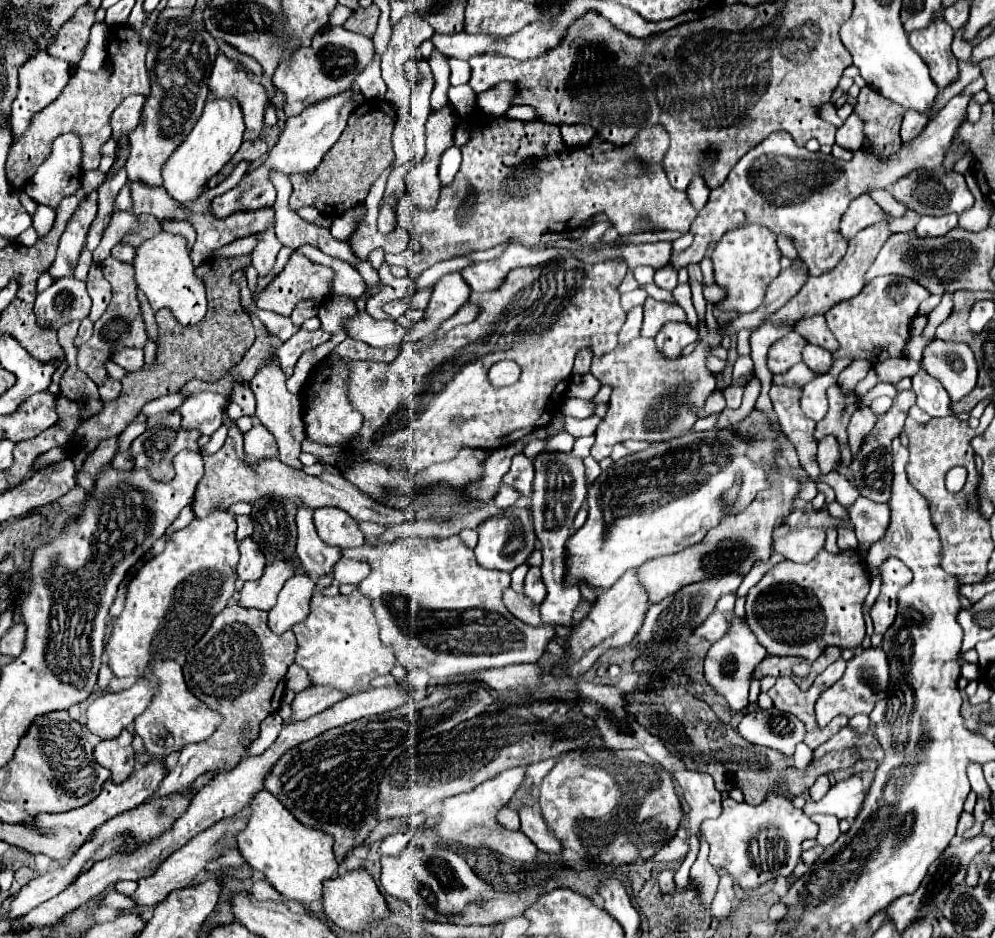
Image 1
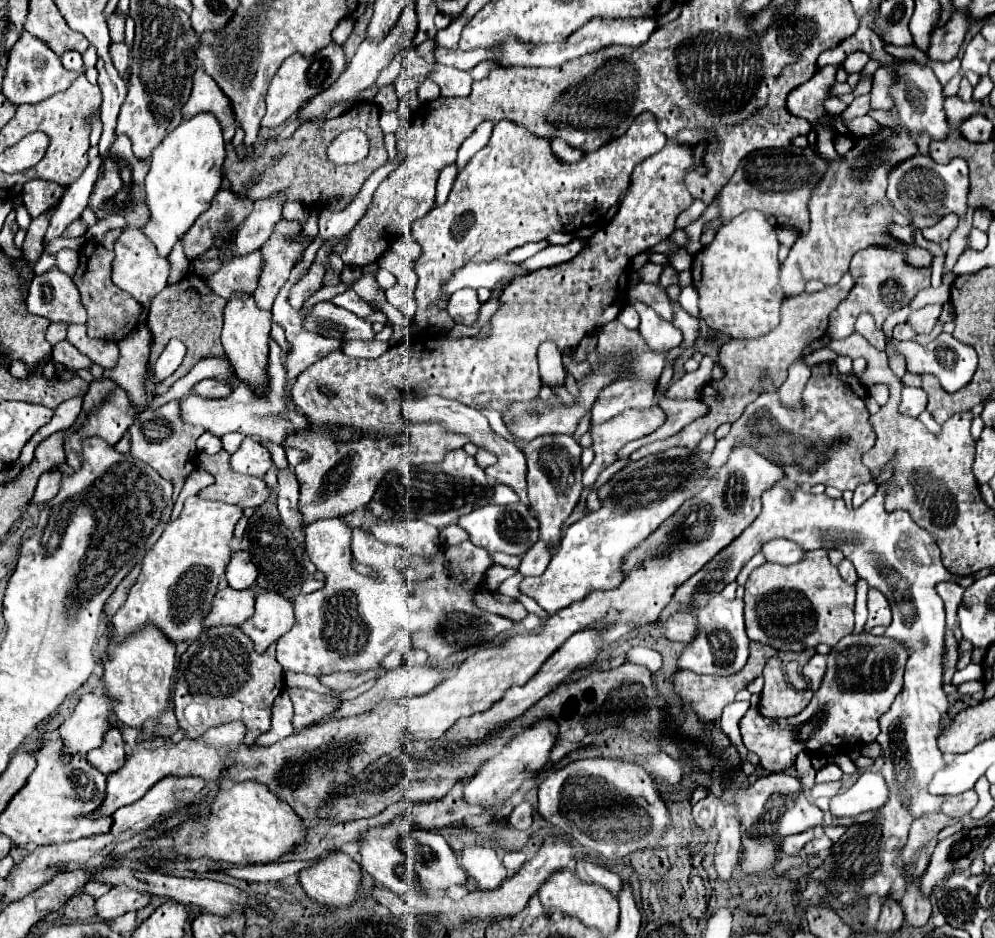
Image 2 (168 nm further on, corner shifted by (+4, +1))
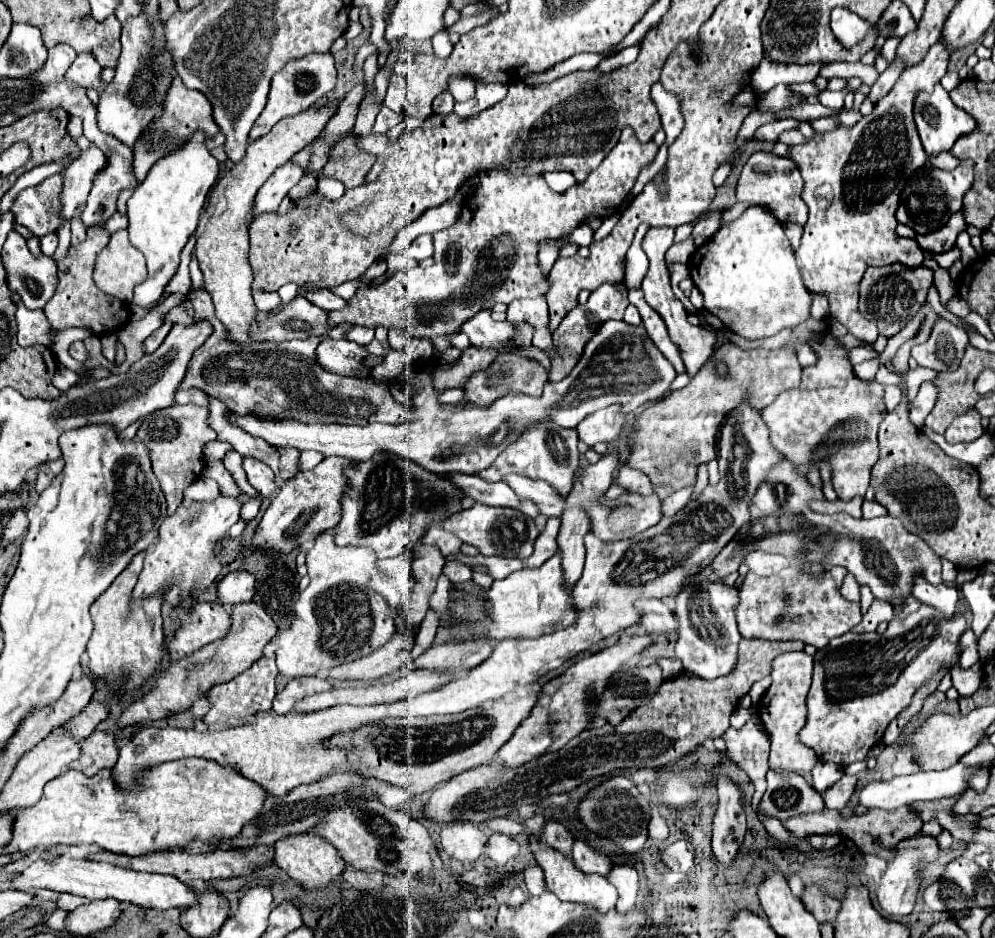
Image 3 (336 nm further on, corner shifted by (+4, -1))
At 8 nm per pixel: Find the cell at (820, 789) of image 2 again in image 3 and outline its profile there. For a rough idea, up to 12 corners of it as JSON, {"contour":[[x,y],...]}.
{"contour":[[844,774],[822,794],[826,808],[842,810],[858,778]]}

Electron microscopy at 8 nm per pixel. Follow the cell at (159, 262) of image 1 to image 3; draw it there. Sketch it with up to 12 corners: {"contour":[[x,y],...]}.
{"contour":[[118,230],[96,258],[94,282],[126,294],[146,278],[142,254]]}

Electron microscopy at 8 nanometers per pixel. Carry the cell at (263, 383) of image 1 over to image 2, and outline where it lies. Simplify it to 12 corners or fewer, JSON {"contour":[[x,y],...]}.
{"contour":[[252,296],[224,310],[222,346],[258,396],[268,378],[272,314]]}

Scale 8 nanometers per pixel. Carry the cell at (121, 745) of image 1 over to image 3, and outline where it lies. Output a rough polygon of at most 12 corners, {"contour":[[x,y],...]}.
{"contour":[[94,730],[80,742],[82,754],[70,770],[86,776],[114,768],[114,736]]}

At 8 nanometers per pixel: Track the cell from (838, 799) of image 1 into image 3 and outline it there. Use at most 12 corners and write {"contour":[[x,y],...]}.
{"contour":[[960,762],[940,772],[870,782],[866,808],[896,810],[914,802],[956,796],[972,768]]}

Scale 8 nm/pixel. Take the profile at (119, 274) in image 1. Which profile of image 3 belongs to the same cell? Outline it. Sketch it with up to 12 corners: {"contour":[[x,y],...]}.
{"contour":[[90,226],[58,264],[42,310],[54,330],[112,334],[128,306],[98,290],[94,258],[110,234]]}

